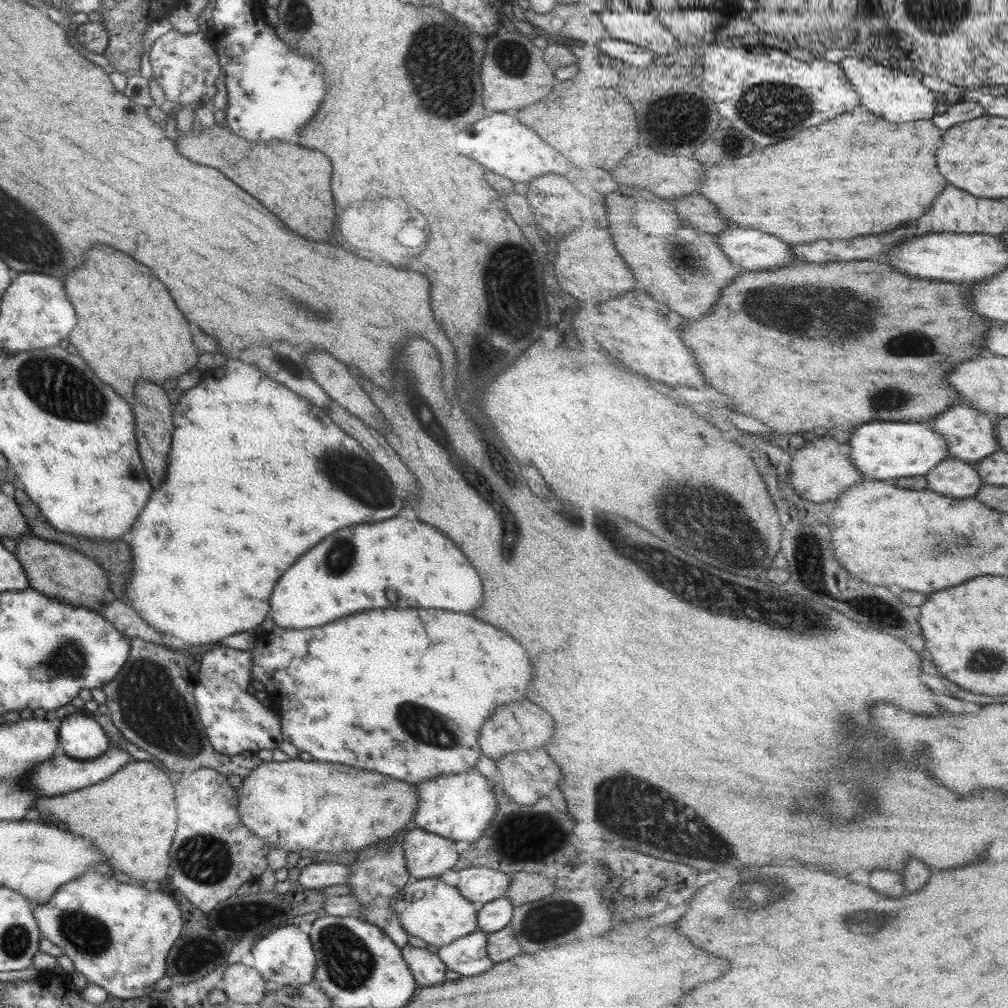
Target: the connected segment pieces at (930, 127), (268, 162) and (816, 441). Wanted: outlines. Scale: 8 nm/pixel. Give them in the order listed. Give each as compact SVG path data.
M861 104L850 113L839 115L823 126L803 130L803 134L769 146L763 152L721 160L707 172L707 182L703 182L700 193L710 198L724 218L731 219L735 226L744 229L753 226L777 235L789 244L805 244L824 238L869 237L917 221L927 214L935 198L943 192L947 180L937 162L943 134L932 119L907 124L889 122Z
M215 123L210 128L195 126L194 130L185 132L184 136L180 136L174 143L176 152L181 157L197 162L201 166L217 168L241 190L251 194L267 210L279 216L281 222L295 234L313 242L325 242L331 236L331 222L333 222L333 200L329 192L331 164L329 158L323 156L321 152L307 150L287 142L285 150L279 148L279 142L269 142L269 144L245 142L235 137L233 132L227 129L227 125L219 126Z
M830 435L817 438L808 437L805 445L792 452L794 460L789 465L791 484L799 494L811 502L835 502L846 490L859 484L865 478L862 472L854 465L848 454L843 454L843 446Z

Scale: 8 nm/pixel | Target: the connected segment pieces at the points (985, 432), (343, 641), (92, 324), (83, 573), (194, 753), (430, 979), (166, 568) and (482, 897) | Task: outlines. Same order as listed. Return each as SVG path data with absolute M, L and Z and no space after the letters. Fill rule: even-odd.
M957 400L934 420L931 428L946 438L951 457L960 458L976 465L977 462L985 457L990 457L1000 449L1000 442L996 437L995 422L997 418L997 416L991 416L980 411L971 405L971 402Z
M367 610L361 614L353 614L347 618L339 618L321 628L311 630L279 629L273 626L271 631L261 631L254 638L253 648L247 651L251 656L251 678L265 687L269 695L270 707L280 720L280 731L283 740L295 747L298 753L306 752L313 761L338 763L353 766L359 770L373 770L383 776L408 782L415 785L427 782L442 774L459 774L475 767L479 758L480 746L477 744L479 731L483 723L490 718L495 708L507 702L521 700L525 696L527 682L531 680L531 664L527 660L525 650L509 638L503 630L497 630L485 622L475 620L467 614L453 614L443 610ZM411 704L411 738L405 728L405 708Z
M93 246L87 252L83 266L65 278L65 292L77 312L77 324L69 334L69 344L73 344L93 374L103 384L111 386L128 405L133 403L133 386L137 378L161 384L189 372L195 366L199 354L193 346L187 320L175 308L165 286L143 264L111 250L109 246Z
M24 535L17 538L14 555L24 570L28 586L39 594L63 605L89 611L97 610L105 603L105 592L110 588L105 571L93 559L75 549L63 548L34 535Z
M131 637L130 639L127 661L112 681L102 687L106 698L105 704L108 707L107 715L125 740L161 761L168 770L182 774L193 772L199 768L210 768L224 777L232 774L243 779L262 763L253 752L225 756L217 754L217 751L213 750L209 744L193 698L201 662L200 654L191 654L191 652L179 654L177 651L167 650L163 645L144 642L139 638Z
M408 944L400 949L400 953L418 987L437 985L445 980L446 966L435 953Z
M231 362L239 366L229 366L229 374L223 376L207 376L195 388L183 392L179 402L172 405L172 423L174 426L171 439L170 453L167 459L166 478L157 490L153 490L149 502L141 510L137 520L132 524L124 538L130 544L132 552L132 577L126 582L126 597L131 610L153 630L161 632L166 638L174 637L185 644L185 649L191 646L220 642L233 634L248 632L258 628L259 624L268 617L268 598L271 586L277 582L279 574L295 562L297 556L313 548L319 540L329 536L331 532L363 522L377 522L397 516L405 500L401 491L393 486L384 470L367 454L367 451L354 439L345 434L323 412L315 408L307 400L289 392L285 386L267 378L255 366L243 362Z
M463 868L458 874L459 880L455 888L463 898L469 902L485 904L490 900L503 897L509 886L509 880L505 874L489 868Z

